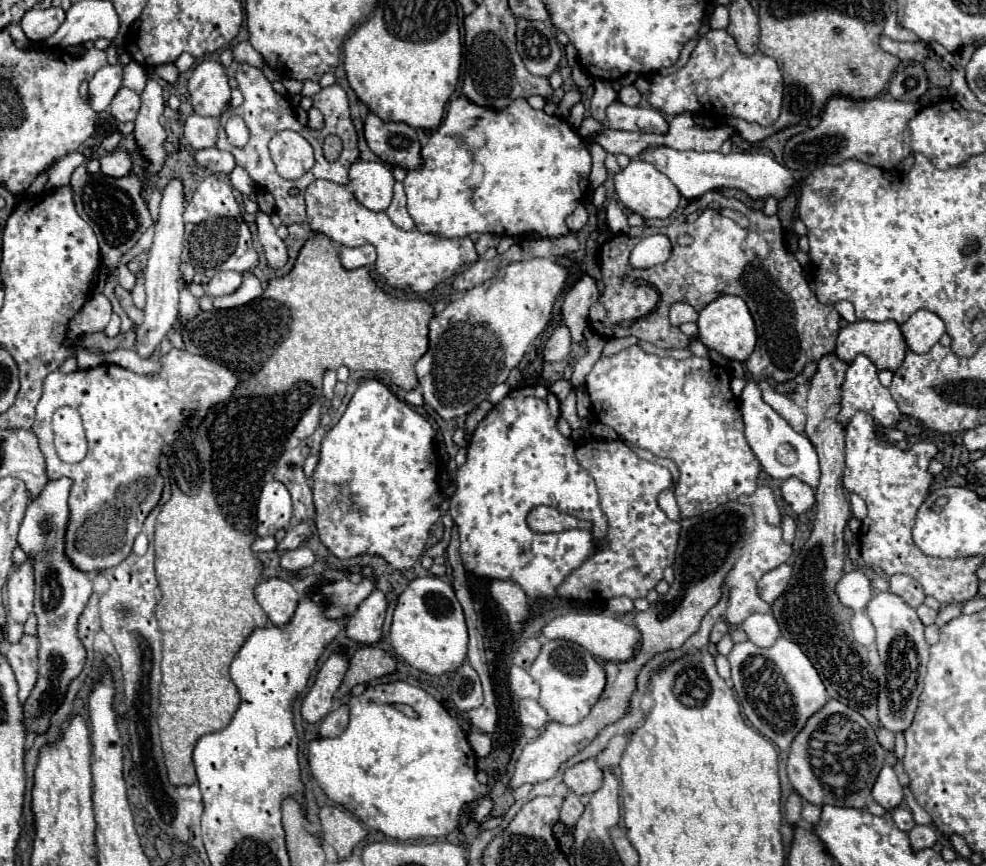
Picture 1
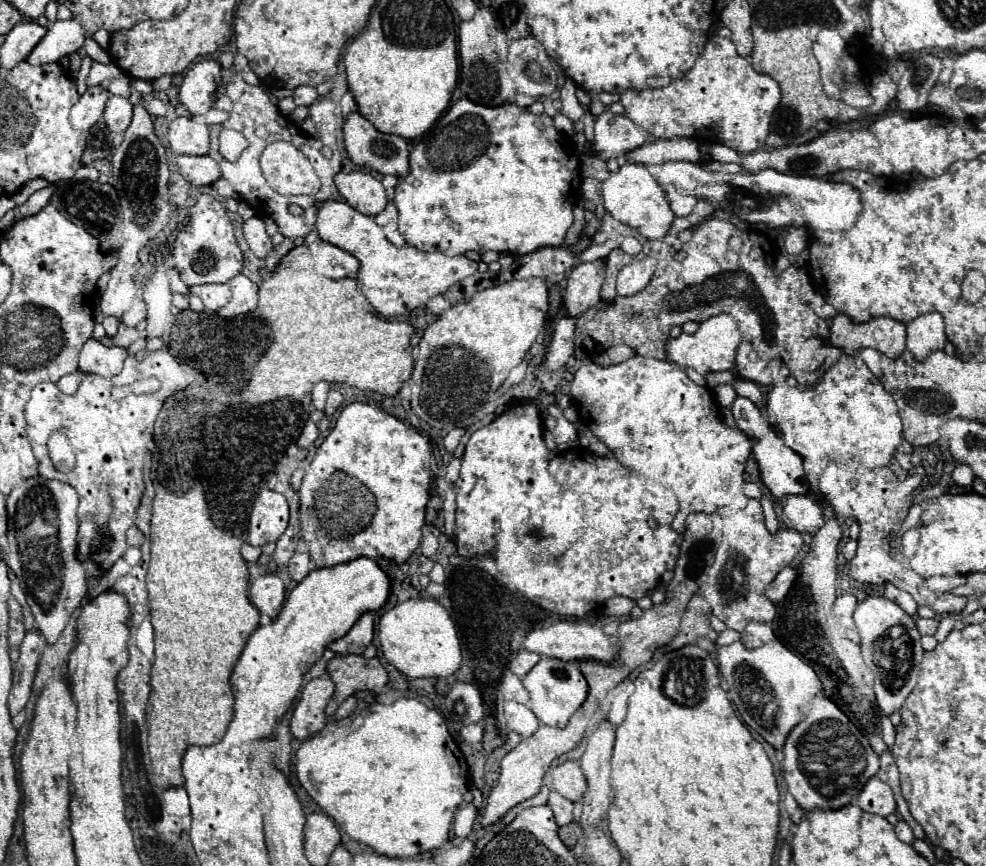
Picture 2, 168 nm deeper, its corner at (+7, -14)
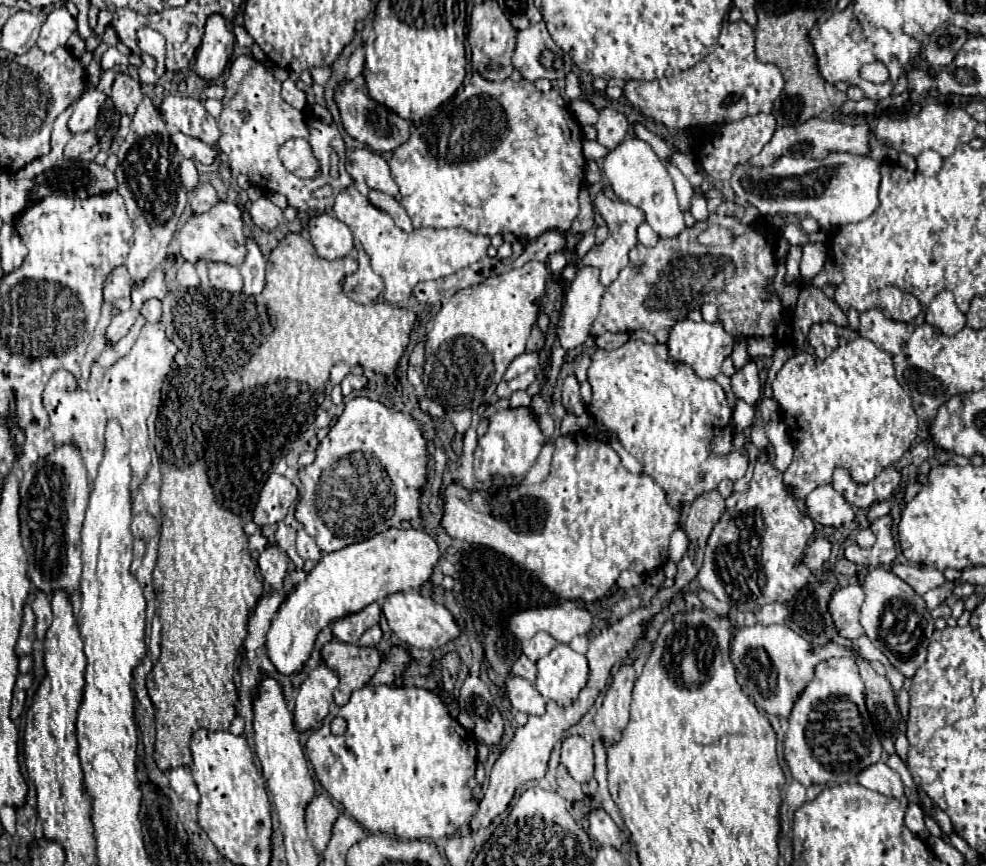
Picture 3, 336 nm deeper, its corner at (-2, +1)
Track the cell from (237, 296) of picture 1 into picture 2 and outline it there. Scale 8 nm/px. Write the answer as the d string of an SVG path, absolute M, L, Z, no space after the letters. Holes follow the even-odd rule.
M238 274L230 280L230 288L232 288L230 302L216 312L220 318L234 318L258 308L258 286L250 278Z

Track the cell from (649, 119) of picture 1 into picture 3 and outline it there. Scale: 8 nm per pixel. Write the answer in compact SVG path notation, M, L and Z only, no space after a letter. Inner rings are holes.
M603 109L599 113L599 121L595 127L597 127L597 141L611 151L625 139L629 123L625 115L613 109Z

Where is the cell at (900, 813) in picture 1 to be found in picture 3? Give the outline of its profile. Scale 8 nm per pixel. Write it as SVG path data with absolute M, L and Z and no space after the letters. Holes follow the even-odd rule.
M909 803L907 811L905 811L905 825L913 833L921 833L925 829L925 823L923 823L923 807L919 803Z

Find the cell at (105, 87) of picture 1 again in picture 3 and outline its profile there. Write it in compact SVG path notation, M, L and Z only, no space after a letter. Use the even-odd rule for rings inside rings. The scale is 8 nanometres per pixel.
M89 89L87 93L83 93L81 99L75 103L73 115L69 119L69 131L71 133L91 131L97 123L103 101L105 101L105 93L101 93L97 89Z

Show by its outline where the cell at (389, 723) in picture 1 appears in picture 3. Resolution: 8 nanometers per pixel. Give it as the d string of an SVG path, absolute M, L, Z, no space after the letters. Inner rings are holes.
M365 685L353 691L347 705L339 709L347 721L343 735L333 735L329 725L321 725L305 745L307 757L313 763L319 783L339 801L347 815L361 823L371 833L387 833L399 839L443 839L451 837L469 823L477 811L477 801L471 795L467 781L475 777L477 757L469 747L469 733L451 719L441 699L419 687L389 687Z

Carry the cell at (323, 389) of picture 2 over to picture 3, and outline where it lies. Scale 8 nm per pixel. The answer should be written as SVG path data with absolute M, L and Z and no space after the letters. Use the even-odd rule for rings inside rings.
M337 363L337 365L331 369L331 377L329 377L331 383L333 383L333 385L339 385L349 371L351 371L351 367L349 367L347 363Z

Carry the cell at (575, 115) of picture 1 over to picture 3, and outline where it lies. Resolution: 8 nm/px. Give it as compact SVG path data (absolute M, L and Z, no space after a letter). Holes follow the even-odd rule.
M569 73L567 75L567 85L565 85L565 95L569 99L577 99L581 95L581 89L579 89L579 79L575 73Z

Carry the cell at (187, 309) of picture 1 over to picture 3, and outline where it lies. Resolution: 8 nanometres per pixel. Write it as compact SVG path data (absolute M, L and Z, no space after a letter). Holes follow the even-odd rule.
M183 261L177 269L177 281L183 287L197 287L199 285L199 275L195 271L195 265L191 265L189 261Z

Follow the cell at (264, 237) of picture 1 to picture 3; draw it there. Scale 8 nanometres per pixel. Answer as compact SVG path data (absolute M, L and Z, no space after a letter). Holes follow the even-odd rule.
M259 197L257 201L253 201L253 205L249 209L249 215L251 215L253 223L259 225L263 231L273 231L285 221L283 209L273 205L269 201L269 197Z

